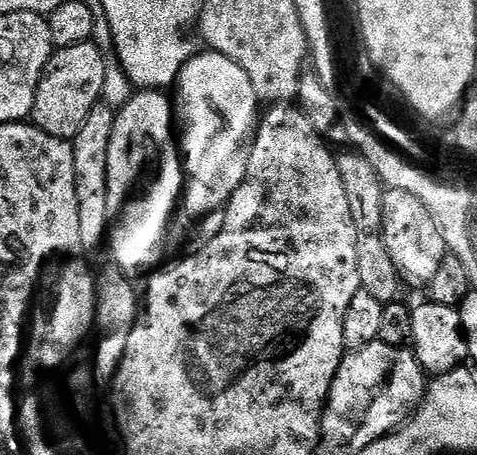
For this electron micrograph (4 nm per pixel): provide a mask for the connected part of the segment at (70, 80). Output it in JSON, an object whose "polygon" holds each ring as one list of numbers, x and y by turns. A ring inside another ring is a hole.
{"polygon":[[98,42,69,45,51,52,51,60,45,65,29,119,36,127,58,139,73,141,85,125,85,117,93,113,103,97,109,60,103,56]]}

